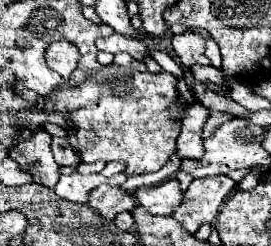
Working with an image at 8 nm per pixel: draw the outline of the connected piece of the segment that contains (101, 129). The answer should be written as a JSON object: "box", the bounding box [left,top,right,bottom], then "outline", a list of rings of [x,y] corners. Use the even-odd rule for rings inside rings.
{"box":[35,65,179,175],"outline":[[[107,65],[101,71],[97,71],[87,83],[75,87],[75,89],[59,89],[57,93],[51,93],[51,97],[43,97],[35,109],[41,111],[63,111],[69,115],[69,145],[79,153],[81,161],[93,163],[93,161],[123,161],[125,173],[141,175],[141,173],[153,173],[159,171],[169,157],[175,151],[175,139],[179,137],[179,121],[169,117],[171,103],[179,101],[177,95],[177,83],[179,77],[171,73],[149,73],[149,71],[133,71],[117,65]]]}

